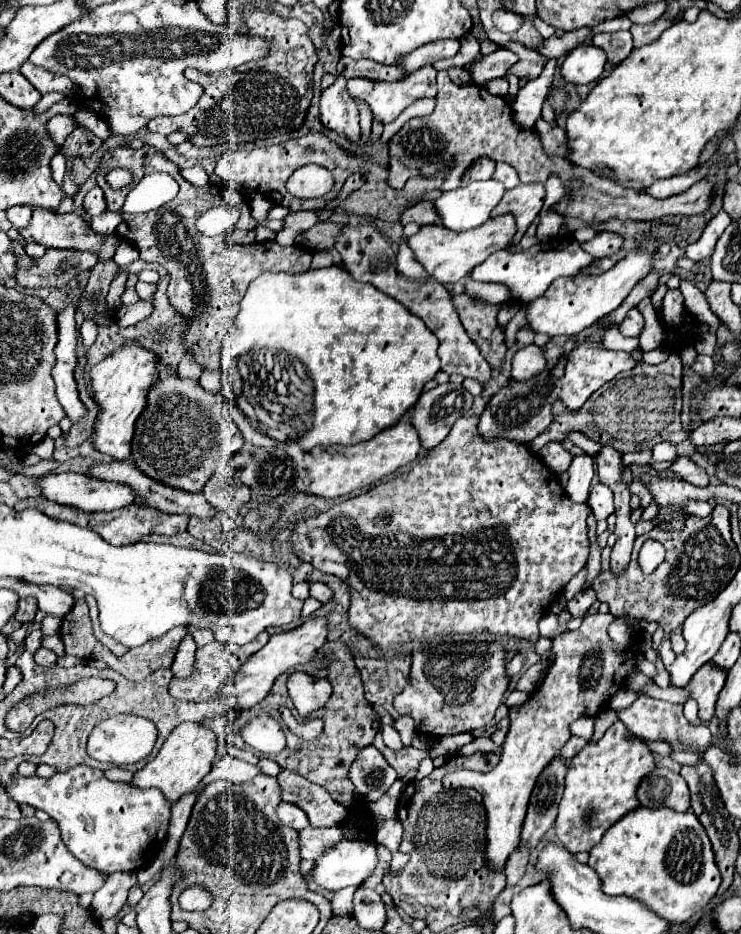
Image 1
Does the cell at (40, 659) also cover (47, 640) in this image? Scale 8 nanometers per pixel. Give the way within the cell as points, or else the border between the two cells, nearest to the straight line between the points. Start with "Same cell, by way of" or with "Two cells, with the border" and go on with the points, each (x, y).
Two cells, with the border (40, 646), (54, 651), (54, 653), (56, 653), (56, 655), (58, 656)

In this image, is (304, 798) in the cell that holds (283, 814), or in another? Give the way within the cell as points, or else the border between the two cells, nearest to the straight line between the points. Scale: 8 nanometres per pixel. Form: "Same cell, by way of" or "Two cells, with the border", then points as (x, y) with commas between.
Two cells, with the border (281, 802), (293, 803), (295, 806), (300, 807), (308, 816), (310, 825)

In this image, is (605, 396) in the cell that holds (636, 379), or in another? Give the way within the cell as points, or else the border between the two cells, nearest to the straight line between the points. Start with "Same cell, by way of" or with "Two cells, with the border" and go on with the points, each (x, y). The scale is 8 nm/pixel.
Same cell, by way of (635, 388)

